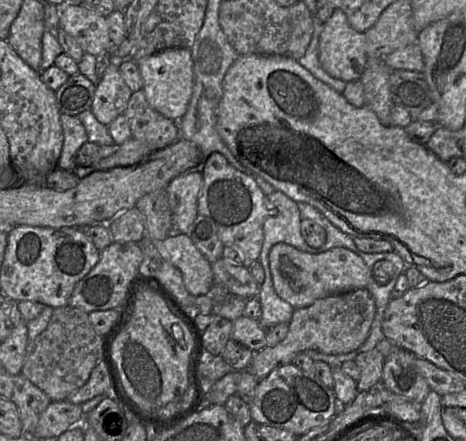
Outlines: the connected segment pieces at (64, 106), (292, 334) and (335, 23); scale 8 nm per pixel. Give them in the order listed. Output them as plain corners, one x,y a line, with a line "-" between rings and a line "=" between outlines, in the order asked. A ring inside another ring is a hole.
70,75
68,80
55,91
57,106
61,114
78,116
90,109
96,86
85,75
=
366,288
327,296
312,305
295,309
286,337
273,347
255,352
248,371
258,380
287,364
306,350
317,350
324,354
341,354
358,349
367,339
376,315
376,305
=
335,9
325,22
319,38
319,62
331,77
345,81
358,81
366,67
366,37
355,31
341,9

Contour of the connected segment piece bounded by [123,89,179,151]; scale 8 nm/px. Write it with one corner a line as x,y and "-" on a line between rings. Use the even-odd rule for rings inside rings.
142,89
132,92
123,114
128,119
131,138
151,151
162,150
179,138
176,122
154,110

